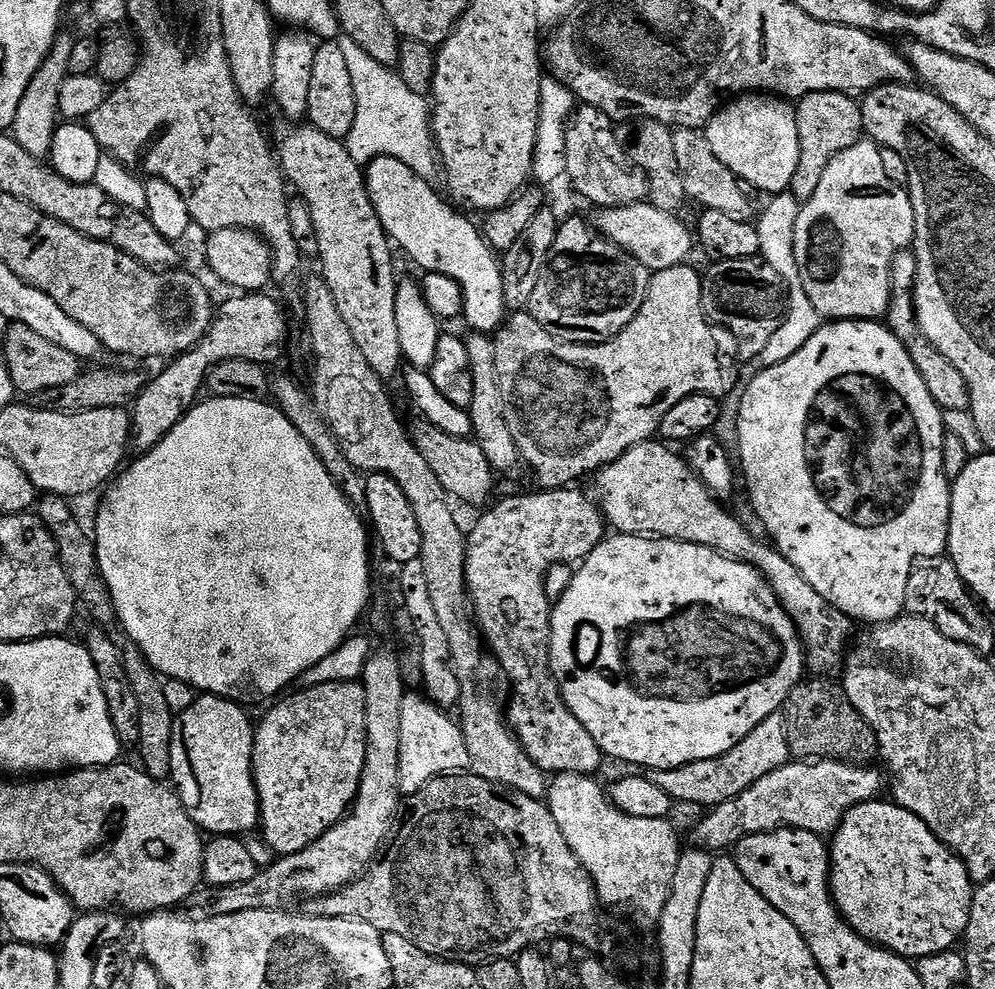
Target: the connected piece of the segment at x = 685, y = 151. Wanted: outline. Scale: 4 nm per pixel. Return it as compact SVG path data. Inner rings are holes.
M678 128L673 131L674 154L678 157L678 174L682 174L684 195L689 201L700 204L701 209L719 210L729 218L751 221L752 204L748 201L745 185L710 150L707 135L698 128Z

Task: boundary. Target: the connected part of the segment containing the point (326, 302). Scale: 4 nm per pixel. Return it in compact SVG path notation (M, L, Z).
M316 278L312 280L304 288L304 316L308 319L308 340L312 343L312 384L310 383L310 391L312 399L316 401L317 409L321 412L322 418L330 426L330 430L337 436L338 442L342 446L342 450L345 451L346 458L364 474L371 474L374 472L381 472L386 474L390 478L394 478L394 482L398 482L398 486L402 486L402 490L406 493L406 498L410 498L410 506L414 506L414 518L418 518L418 530L422 530L422 554L418 561L418 568L424 571L424 580L422 580L422 586L426 590L430 590L431 601L434 602L435 613L438 614L439 623L443 627L444 633L446 633L447 641L450 642L450 654L453 656L453 668L457 674L458 686L461 687L461 698L458 705L458 723L462 734L464 735L464 741L466 742L466 750L470 754L470 768L475 775L486 778L490 782L495 784L505 784L507 788L515 788L517 792L525 792L528 796L535 796L537 798L543 797L546 792L546 773L539 768L535 762L529 758L524 752L523 746L517 742L516 735L512 733L512 729L508 727L508 721L506 719L506 693L509 691L510 685L504 675L502 666L497 662L495 656L491 652L486 650L484 638L480 634L480 629L474 619L474 613L472 611L472 599L468 593L468 582L466 580L466 550L468 549L468 542L466 539L465 529L460 529L460 524L456 521L456 512L453 501L450 499L447 490L442 486L442 482L438 482L438 477L434 475L434 470L430 470L430 466L426 463L426 458L422 458L422 454L418 454L416 449L416 443L412 441L409 429L406 424L400 421L400 416L396 413L396 408L392 405L392 400L388 397L385 381L381 380L379 374L376 373L370 366L370 362L366 362L366 354L362 354L362 350L358 346L358 342L354 342L354 334L350 334L350 326L346 326L346 318L342 318L342 314L338 310L338 302L334 298L334 294L328 288L323 278Z

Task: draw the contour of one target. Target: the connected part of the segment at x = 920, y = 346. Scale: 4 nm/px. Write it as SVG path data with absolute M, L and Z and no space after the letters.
M911 250L900 252L892 259L892 297L890 298L890 306L888 307L888 315L886 317L886 326L898 338L898 342L902 342L902 346L906 346L906 354L910 354L910 358L914 362L914 366L918 366L918 374L922 374L922 382L926 382L926 390L930 390L930 398L934 398L934 402L944 412L950 410L962 410L967 412L970 409L970 390L966 386L966 378L962 378L962 370L957 370L950 363L950 358L946 358L942 354L938 354L938 346L934 346L930 342L930 338L926 338L926 334L922 334L922 326L916 317L916 279L918 278L918 262L916 254Z

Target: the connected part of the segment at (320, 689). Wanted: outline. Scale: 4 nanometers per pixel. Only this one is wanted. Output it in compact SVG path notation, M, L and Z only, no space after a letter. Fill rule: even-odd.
M334 682L313 688L301 687L299 691L293 691L288 694L293 696L285 695L276 702L281 704L273 703L273 708L258 720L254 728L256 737L252 773L260 795L259 827L262 832L264 828L263 843L267 844L277 857L306 850L306 846L322 838L326 830L333 828L342 817L348 815L348 809L356 801L366 762L368 735L363 683Z

